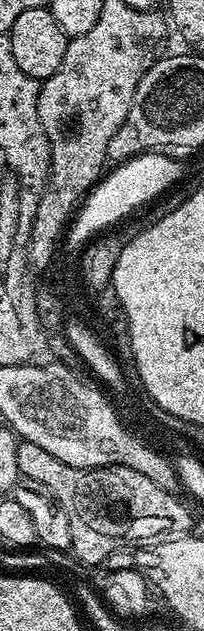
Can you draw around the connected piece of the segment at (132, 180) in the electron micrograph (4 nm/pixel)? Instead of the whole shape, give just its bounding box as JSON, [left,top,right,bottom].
[67,150,183,249]

